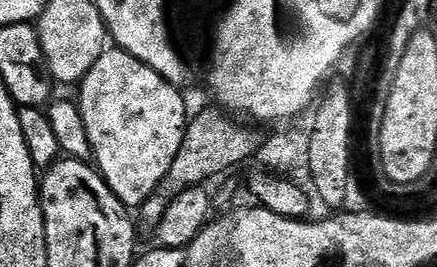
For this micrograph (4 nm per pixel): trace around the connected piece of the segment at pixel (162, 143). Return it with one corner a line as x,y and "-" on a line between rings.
119,48
105,49
104,55
79,83
78,90
78,105
88,132
90,152
96,156
94,162
100,175
108,181
108,187
124,206
143,207
144,201
154,193
158,184
162,184
166,172
170,172
170,164
174,164
178,148
182,148
184,133
190,121
183,96
176,91
179,89
173,83
166,81
154,68
142,64
142,60

